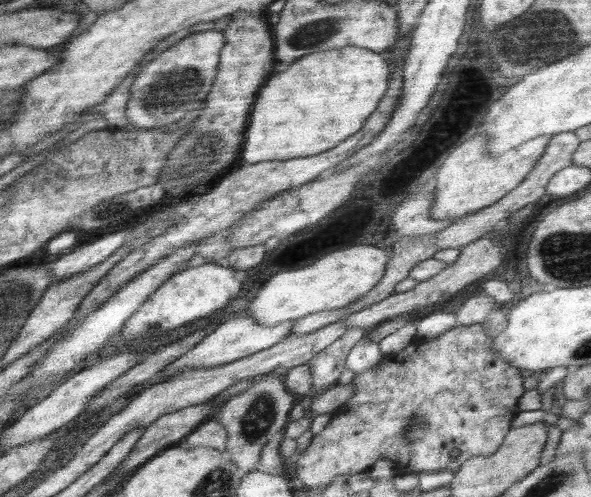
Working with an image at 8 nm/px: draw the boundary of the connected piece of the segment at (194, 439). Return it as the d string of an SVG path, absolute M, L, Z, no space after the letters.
M207 419L200 424L192 433L179 440L176 445L182 449L208 446L224 452L227 444L227 431L217 421Z

